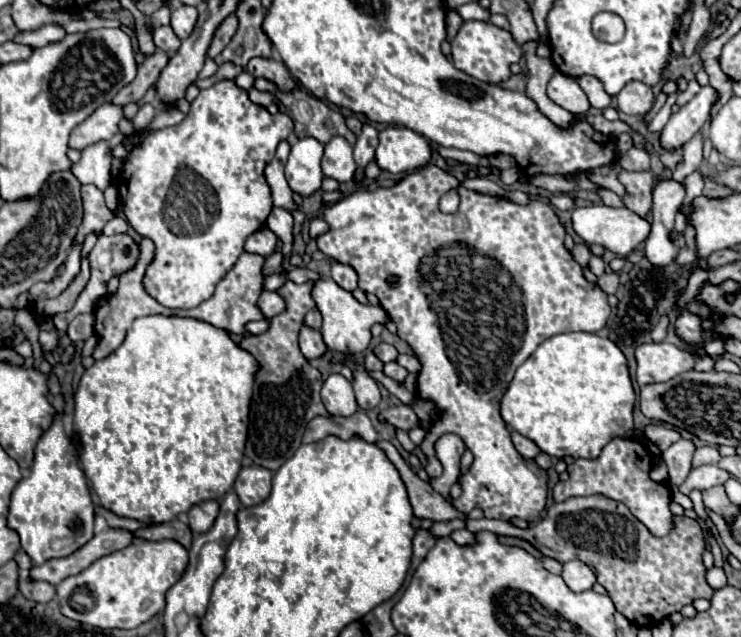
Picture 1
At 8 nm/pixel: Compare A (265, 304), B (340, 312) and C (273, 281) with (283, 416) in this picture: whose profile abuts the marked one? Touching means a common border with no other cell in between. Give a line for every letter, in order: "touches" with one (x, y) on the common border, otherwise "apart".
A: touches (284, 304)
B: touches (311, 294)
C: touches (281, 285)

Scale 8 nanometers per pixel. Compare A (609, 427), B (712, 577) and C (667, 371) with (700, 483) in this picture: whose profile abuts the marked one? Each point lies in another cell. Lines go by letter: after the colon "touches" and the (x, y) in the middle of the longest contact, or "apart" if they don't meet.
A: apart
B: apart
C: apart

